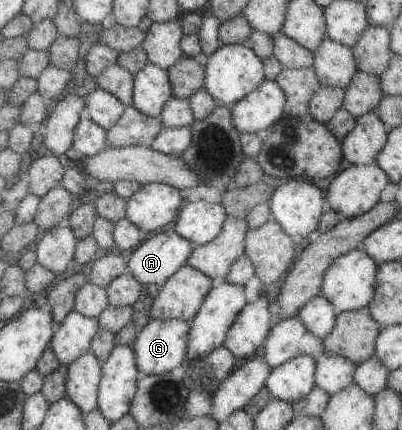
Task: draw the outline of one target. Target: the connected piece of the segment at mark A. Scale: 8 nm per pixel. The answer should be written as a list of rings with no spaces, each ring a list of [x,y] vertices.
[[[169,228],[155,233],[125,254],[126,273],[141,284],[161,286],[182,264],[194,247]]]

